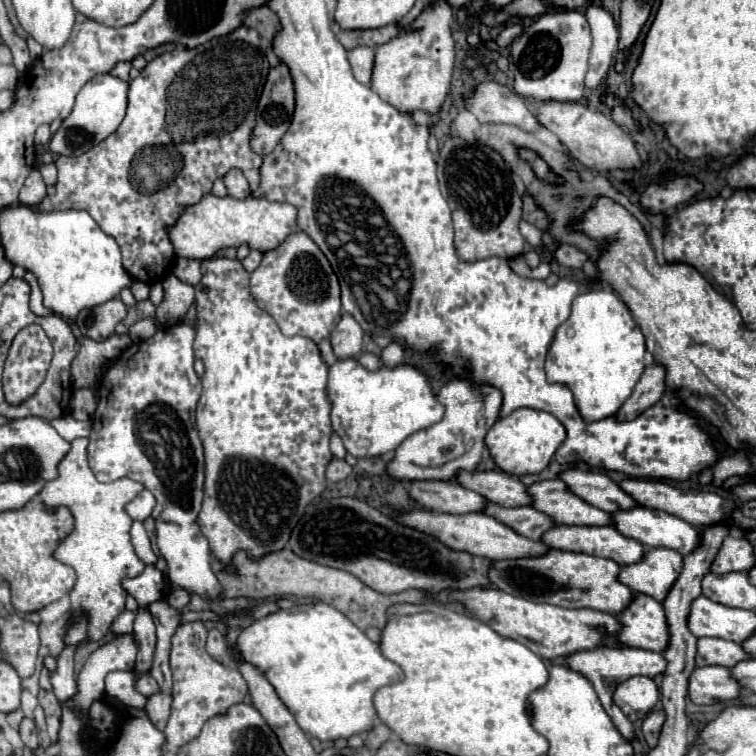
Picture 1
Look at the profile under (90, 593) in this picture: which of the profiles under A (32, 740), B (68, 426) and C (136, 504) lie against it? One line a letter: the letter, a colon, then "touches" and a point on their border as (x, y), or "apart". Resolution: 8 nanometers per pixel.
A: apart
B: touches (78, 437)
C: touches (129, 501)

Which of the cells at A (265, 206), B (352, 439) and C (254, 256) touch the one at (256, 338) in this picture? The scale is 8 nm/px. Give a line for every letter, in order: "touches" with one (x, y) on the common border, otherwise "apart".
A: touches (207, 257)
B: touches (329, 399)
C: touches (245, 267)

